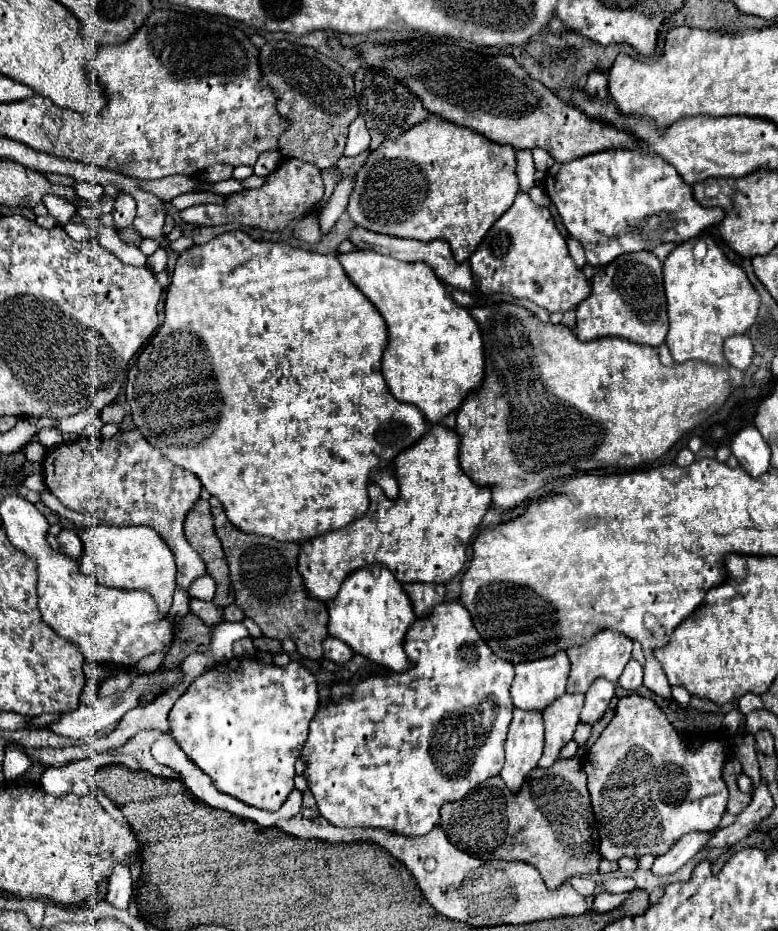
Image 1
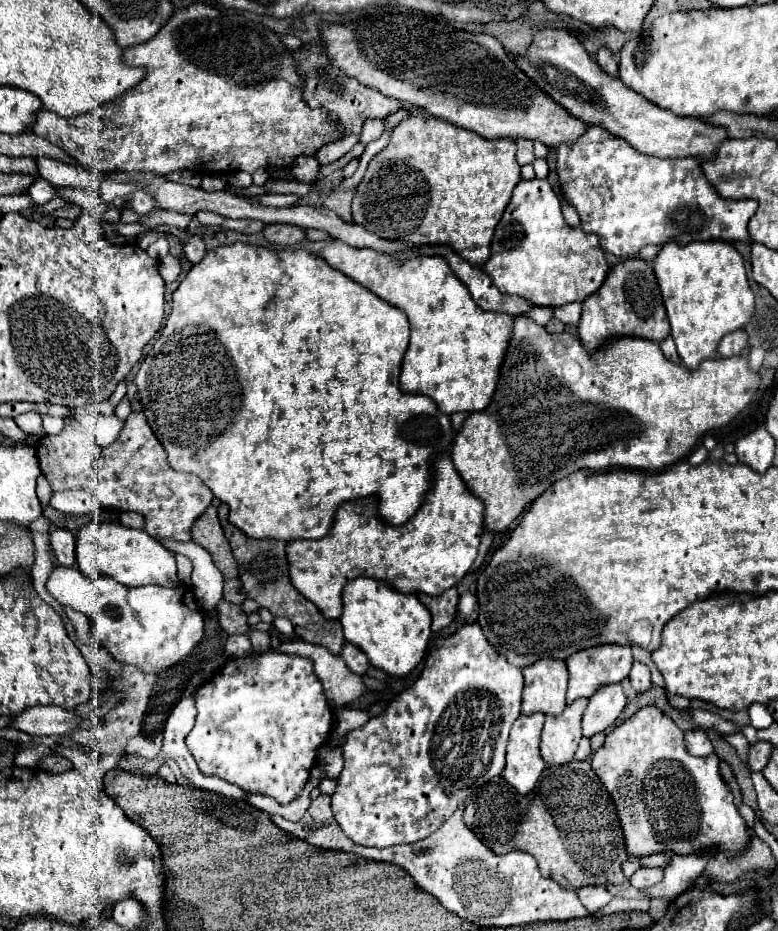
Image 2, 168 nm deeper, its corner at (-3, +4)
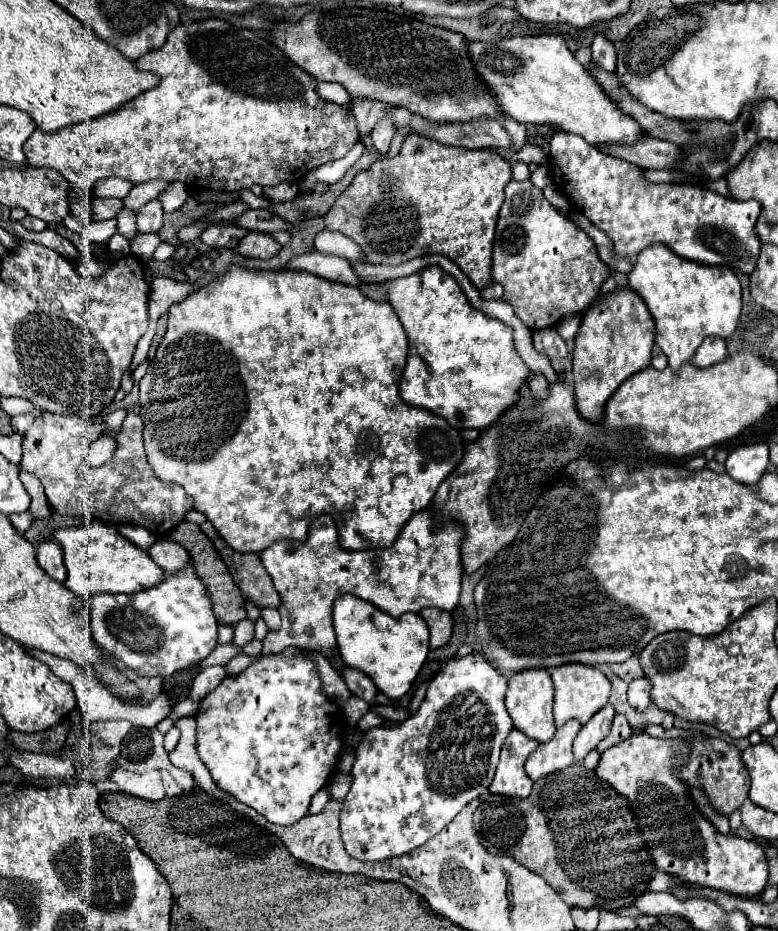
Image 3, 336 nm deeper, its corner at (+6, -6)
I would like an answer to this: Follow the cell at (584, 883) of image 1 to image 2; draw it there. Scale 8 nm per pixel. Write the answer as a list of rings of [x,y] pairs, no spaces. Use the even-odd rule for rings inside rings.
[[[582,886],[578,890],[578,896],[580,896],[582,904],[588,908],[590,914],[604,908],[612,900],[610,892],[604,886]]]

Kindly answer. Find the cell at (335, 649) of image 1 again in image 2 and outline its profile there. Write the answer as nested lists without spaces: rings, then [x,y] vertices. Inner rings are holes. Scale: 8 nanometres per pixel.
[[[350,642],[344,644],[344,652],[342,652],[340,656],[342,656],[342,660],[346,662],[346,666],[348,666],[352,672],[356,672],[356,674],[364,674],[364,672],[368,670],[368,666],[370,666],[370,662],[368,662],[368,658],[364,656],[364,652],[362,652],[360,648],[352,646]]]

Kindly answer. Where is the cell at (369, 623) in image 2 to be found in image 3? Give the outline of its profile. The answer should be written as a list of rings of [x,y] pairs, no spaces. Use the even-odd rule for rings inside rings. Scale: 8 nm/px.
[[[345,594],[335,602],[333,622],[339,654],[345,666],[367,674],[375,682],[375,686],[391,700],[399,700],[401,696],[405,696],[415,682],[421,666],[425,664],[429,652],[429,628],[425,620],[413,612],[391,618],[371,602]]]

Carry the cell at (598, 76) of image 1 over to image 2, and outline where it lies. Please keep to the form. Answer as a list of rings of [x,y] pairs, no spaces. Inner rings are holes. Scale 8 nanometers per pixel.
[[[602,48],[598,54],[596,54],[596,62],[598,66],[608,74],[608,76],[618,76],[618,64],[614,60],[614,56],[610,54],[608,48]]]

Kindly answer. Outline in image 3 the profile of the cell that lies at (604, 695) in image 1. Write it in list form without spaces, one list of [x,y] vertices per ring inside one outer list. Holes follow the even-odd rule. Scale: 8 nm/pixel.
[[[607,704],[603,710],[599,710],[577,734],[575,742],[573,742],[573,754],[575,760],[581,762],[589,752],[593,752],[597,748],[597,744],[609,734],[611,730],[611,722],[615,716],[615,708],[611,704]]]

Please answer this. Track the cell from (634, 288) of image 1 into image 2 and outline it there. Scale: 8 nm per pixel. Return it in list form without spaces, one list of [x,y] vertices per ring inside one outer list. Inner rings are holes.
[[[634,256],[618,262],[610,268],[604,284],[582,304],[582,316],[578,322],[578,338],[588,350],[598,348],[602,342],[616,336],[636,336],[662,342],[670,334],[666,308],[658,288],[658,280],[652,264]]]

